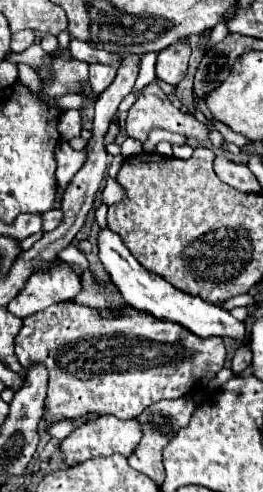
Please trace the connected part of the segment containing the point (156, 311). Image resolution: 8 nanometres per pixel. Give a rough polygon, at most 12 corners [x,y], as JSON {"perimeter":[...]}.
{"perimeter":[[110,228],[98,256],[124,300],[200,338],[244,338],[244,322],[148,272]]}

